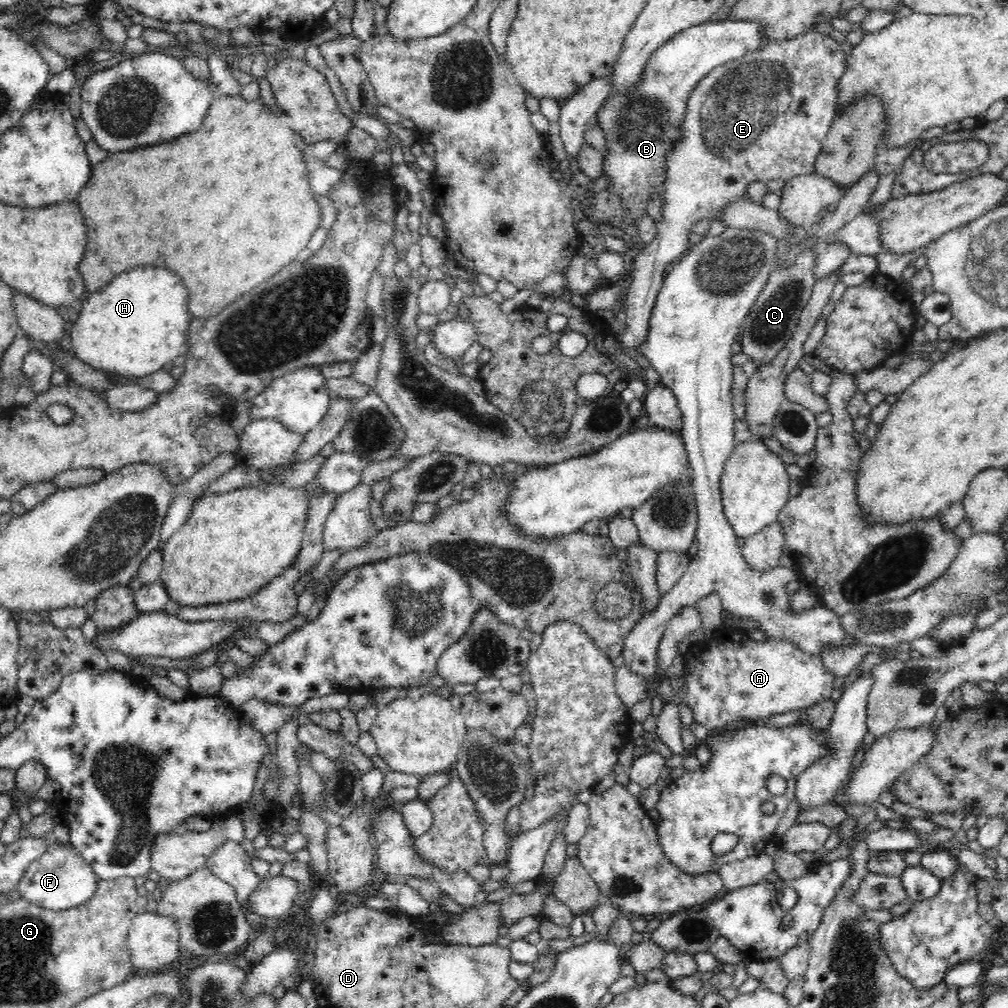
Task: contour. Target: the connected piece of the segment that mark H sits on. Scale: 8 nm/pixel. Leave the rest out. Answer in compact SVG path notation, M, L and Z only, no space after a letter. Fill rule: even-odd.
M136 266L130 274L120 274L120 276L110 284L110 288L102 288L99 291L94 291L90 298L79 303L78 311L79 315L72 324L69 334L73 345L72 352L81 362L84 362L95 369L102 369L104 373L112 375L112 377L114 377L114 384L123 384L126 379L128 379L128 381L133 381L134 379L144 378L146 375L159 371L164 365L173 362L174 358L187 355L187 351L189 350L187 340L192 316L188 313L188 292L186 292L186 286L182 284L182 278L178 278L174 272L170 272L170 270L166 270L166 268Z

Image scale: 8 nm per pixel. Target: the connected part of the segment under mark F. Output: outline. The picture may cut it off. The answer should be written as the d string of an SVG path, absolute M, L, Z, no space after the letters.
M53 841L51 846L36 862L32 862L18 882L20 898L40 905L48 910L68 910L86 902L96 891L99 878L93 868L72 847L72 843L62 845Z

